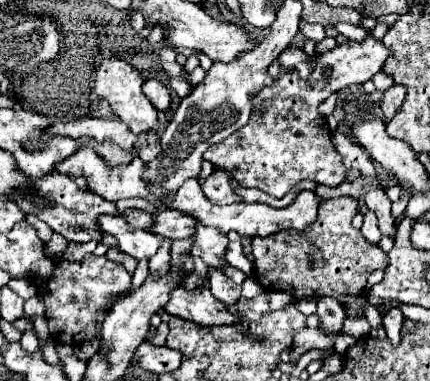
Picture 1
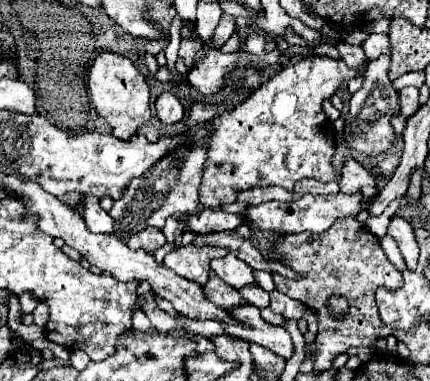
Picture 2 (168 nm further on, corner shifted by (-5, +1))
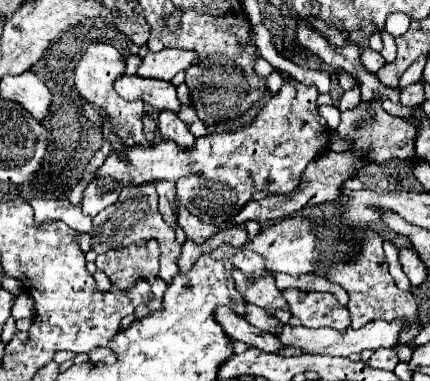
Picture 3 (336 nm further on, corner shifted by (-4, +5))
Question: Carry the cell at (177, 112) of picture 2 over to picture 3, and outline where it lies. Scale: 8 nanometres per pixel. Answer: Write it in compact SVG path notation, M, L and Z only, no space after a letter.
M162 110L158 116L158 130L164 138L176 140L176 144L180 144L180 148L188 148L194 144L194 136L188 130L188 126L178 118L176 112L172 110Z

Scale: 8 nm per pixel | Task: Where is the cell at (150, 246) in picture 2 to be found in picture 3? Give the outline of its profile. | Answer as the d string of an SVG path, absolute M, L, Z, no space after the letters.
M148 240L144 244L130 244L128 248L98 254L96 266L104 270L116 286L128 290L134 286L136 280L158 276L158 256L158 242Z

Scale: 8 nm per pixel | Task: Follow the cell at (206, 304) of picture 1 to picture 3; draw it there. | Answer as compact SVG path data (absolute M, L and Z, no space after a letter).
M374 320L368 322L364 328L346 328L346 332L334 330L334 328L292 328L290 324L282 324L282 330L276 332L278 340L284 346L294 346L300 348L304 354L330 354L330 356L350 356L354 352L362 352L362 350L378 350L378 348L392 348L396 344L396 334L400 332L402 322L394 320L394 322L384 322L384 320Z

